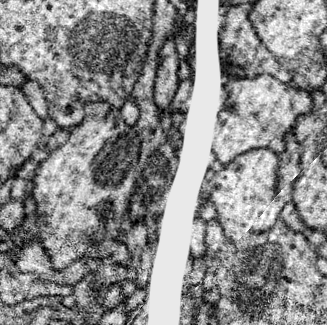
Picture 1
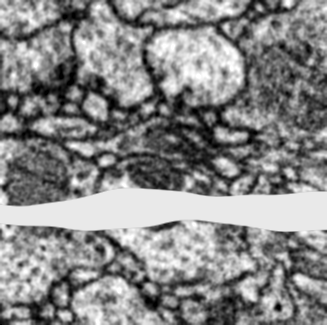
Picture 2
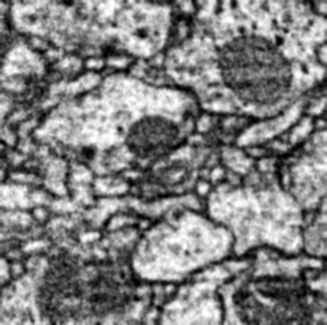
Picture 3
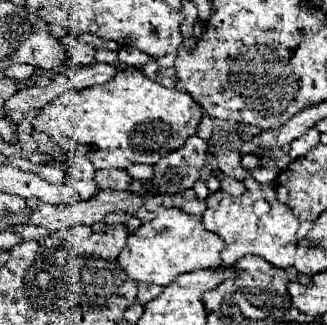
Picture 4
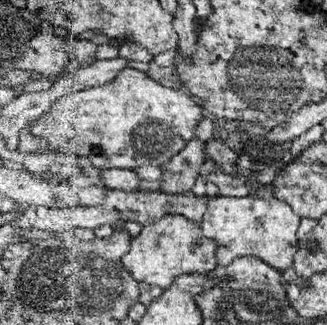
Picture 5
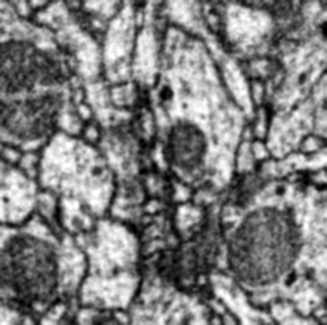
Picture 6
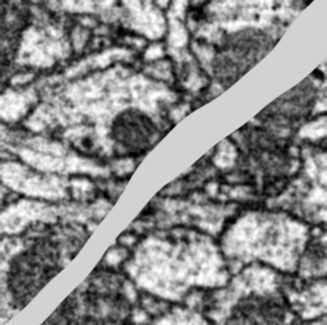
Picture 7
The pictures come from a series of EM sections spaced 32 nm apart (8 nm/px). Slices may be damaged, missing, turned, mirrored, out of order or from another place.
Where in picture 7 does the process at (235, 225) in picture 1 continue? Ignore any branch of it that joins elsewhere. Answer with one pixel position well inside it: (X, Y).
(168, 264)

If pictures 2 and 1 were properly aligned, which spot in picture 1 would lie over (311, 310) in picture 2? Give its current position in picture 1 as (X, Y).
(12, 324)

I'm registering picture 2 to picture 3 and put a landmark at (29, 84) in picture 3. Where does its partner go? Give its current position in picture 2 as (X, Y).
(234, 314)

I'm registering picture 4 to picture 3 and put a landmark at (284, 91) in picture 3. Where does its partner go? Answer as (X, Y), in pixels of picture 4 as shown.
(291, 104)

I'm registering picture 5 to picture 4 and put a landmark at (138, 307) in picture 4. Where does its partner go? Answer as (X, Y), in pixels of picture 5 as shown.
(142, 307)

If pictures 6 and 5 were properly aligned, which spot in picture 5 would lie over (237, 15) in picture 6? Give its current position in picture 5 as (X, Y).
(36, 64)

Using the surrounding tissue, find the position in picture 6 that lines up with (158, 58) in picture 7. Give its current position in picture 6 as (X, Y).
(254, 155)

